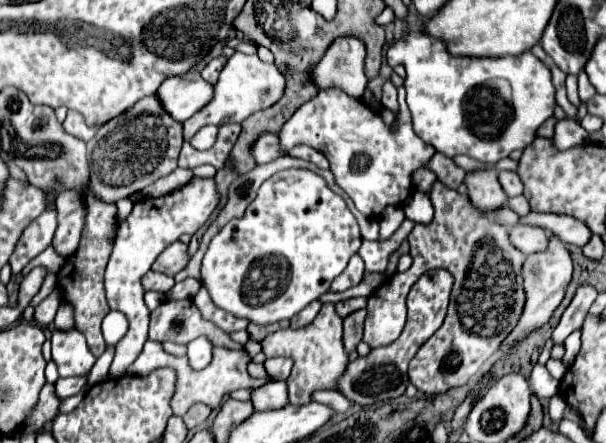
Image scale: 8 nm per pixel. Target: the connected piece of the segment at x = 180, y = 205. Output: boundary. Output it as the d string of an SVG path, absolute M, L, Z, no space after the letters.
M192 178L186 186L164 194L160 198L144 198L134 204L130 216L122 222L114 250L110 254L110 262L106 266L106 298L112 310L120 310L130 320L130 328L126 336L116 344L116 356L110 366L110 374L114 378L122 376L126 368L138 358L144 342L148 340L148 316L150 310L144 304L144 288L140 278L150 270L158 254L172 242L176 242L182 234L194 234L218 206L218 192L214 180Z

